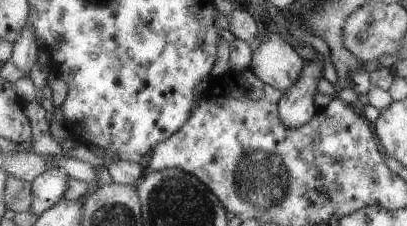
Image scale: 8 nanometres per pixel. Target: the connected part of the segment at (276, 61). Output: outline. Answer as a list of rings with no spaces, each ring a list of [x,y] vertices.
[[[269,33],[252,54],[250,68],[266,84],[286,92],[297,84],[306,60],[278,33]]]

